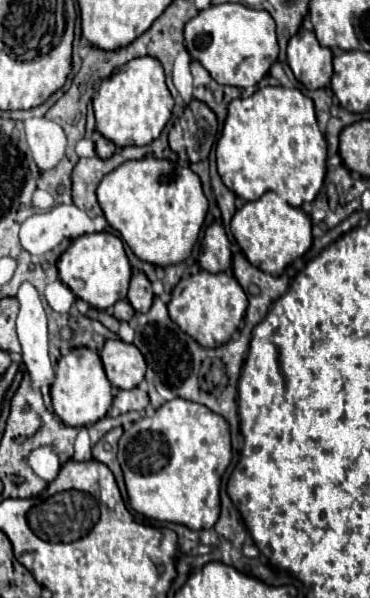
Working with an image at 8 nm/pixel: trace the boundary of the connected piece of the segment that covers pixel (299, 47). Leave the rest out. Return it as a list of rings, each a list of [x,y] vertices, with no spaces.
[[[300,29],[288,41],[288,65],[306,89],[322,89],[330,85],[332,51],[316,41],[314,31]]]

